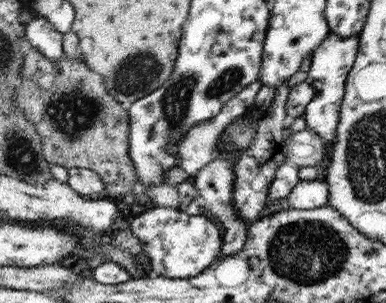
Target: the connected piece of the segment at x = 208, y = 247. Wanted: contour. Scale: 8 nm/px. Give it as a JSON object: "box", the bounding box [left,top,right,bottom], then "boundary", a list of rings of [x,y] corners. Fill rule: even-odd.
{"box":[132,206,224,279],"boundary":[[[154,206],[142,212],[132,222],[133,232],[141,239],[143,251],[150,256],[153,263],[152,277],[166,276],[172,279],[186,279],[198,277],[209,267],[215,265],[216,260],[220,258],[221,247],[224,242],[224,235],[219,224],[209,215],[201,212],[197,216],[190,215],[178,208]]]}

